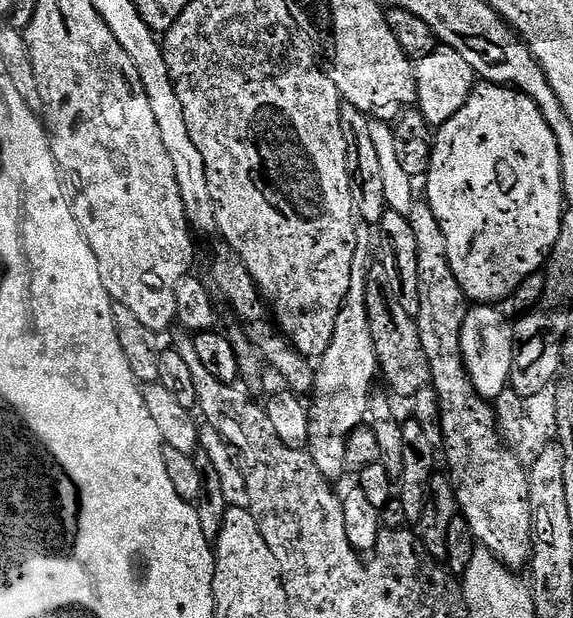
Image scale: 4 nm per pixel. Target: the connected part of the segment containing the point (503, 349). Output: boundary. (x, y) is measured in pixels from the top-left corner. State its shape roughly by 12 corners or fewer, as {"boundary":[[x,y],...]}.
{"boundary":[[491,304],[464,311],[463,365],[483,400],[509,386],[514,329]]}

